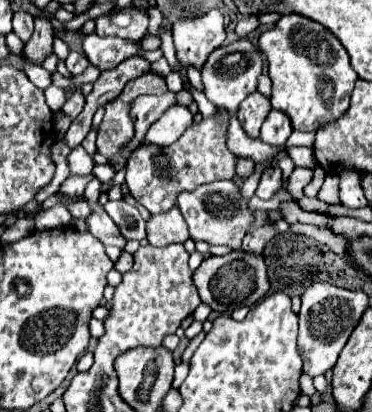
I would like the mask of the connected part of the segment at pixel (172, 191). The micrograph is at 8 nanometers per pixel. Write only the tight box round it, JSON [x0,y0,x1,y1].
[126,108,238,214]

